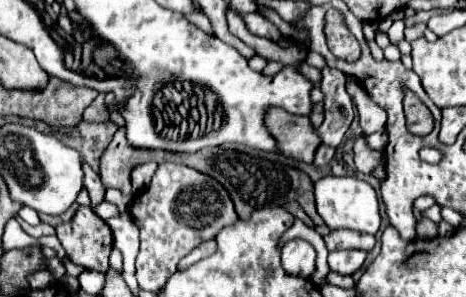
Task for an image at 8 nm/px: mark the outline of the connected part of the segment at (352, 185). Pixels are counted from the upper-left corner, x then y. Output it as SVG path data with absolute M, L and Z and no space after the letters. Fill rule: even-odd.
M324 177L314 186L314 197L317 213L331 213L321 215L329 229L353 229L353 231L379 231L381 215L379 215L379 201L375 189L355 177ZM345 219L345 221L333 221Z

